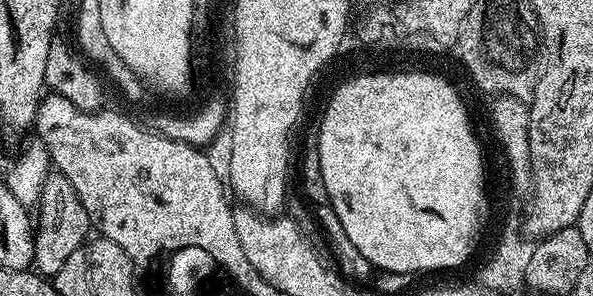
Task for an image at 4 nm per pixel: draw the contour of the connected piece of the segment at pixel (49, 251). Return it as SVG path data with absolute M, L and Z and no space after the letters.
M53 170L41 187L41 197L35 206L35 216L32 267L40 275L52 278L59 274L59 270L63 270L63 266L67 266L67 258L82 251L83 245L90 239L89 215L87 210L83 210L83 202L79 202L75 186L71 186L71 182L67 182L67 178L61 172Z

